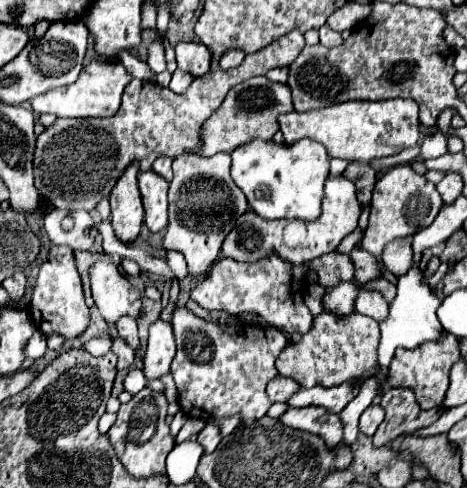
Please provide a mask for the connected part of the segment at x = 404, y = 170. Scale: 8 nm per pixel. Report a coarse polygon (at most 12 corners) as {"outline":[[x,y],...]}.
{"outline":[[410,164],[382,174],[362,250],[374,256],[442,208]]}

